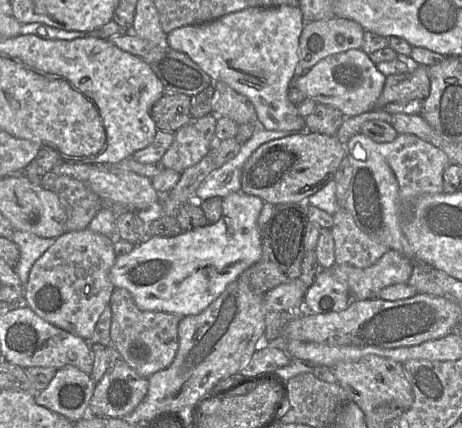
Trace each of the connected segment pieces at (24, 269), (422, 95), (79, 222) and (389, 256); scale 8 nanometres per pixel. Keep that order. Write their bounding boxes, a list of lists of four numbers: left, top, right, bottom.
[[11,230,55,288],[373,65,430,110],[40,172,103,232],[327,249,412,300]]

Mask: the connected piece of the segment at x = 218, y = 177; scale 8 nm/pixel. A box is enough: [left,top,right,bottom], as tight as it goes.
[195,129,311,201]

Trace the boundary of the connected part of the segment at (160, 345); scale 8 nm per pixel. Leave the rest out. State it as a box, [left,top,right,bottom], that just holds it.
[109,288,181,377]

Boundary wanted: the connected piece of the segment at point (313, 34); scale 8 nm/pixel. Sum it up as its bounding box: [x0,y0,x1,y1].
[295,17,365,76]

